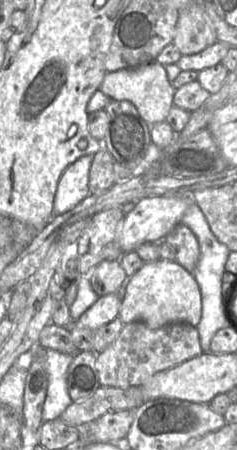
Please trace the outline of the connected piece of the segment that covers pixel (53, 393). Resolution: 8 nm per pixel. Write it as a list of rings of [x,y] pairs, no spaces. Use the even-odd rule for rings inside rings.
[[[44,349],[48,388],[42,409],[43,422],[59,418],[73,402],[68,391],[67,374],[74,356],[52,349]]]

